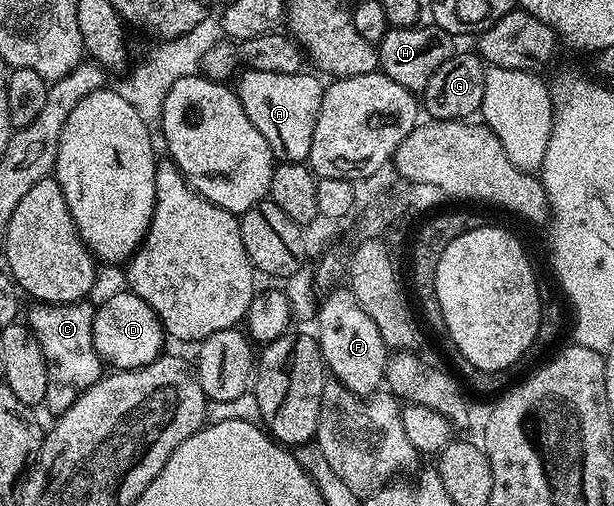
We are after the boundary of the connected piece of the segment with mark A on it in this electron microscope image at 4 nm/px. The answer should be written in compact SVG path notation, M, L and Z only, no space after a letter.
M249 68L240 73L241 81L235 91L247 118L255 122L255 130L267 138L274 157L278 161L300 164L308 161L311 150L311 134L315 134L315 122L319 118L319 106L323 102L326 85L320 75L312 76L309 70L295 74L271 74Z

